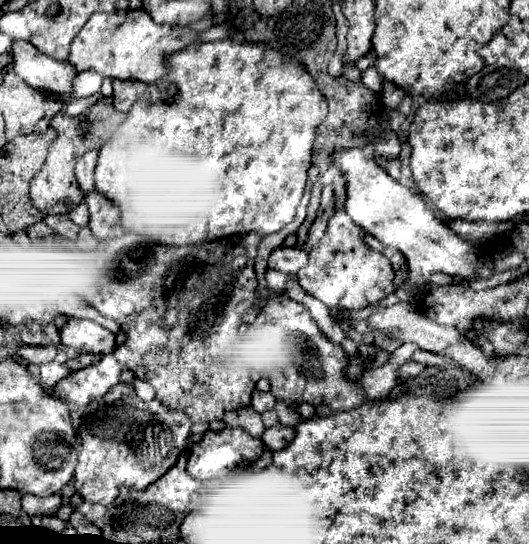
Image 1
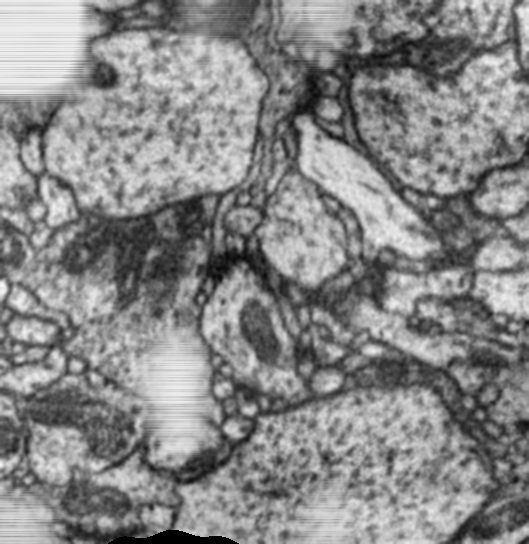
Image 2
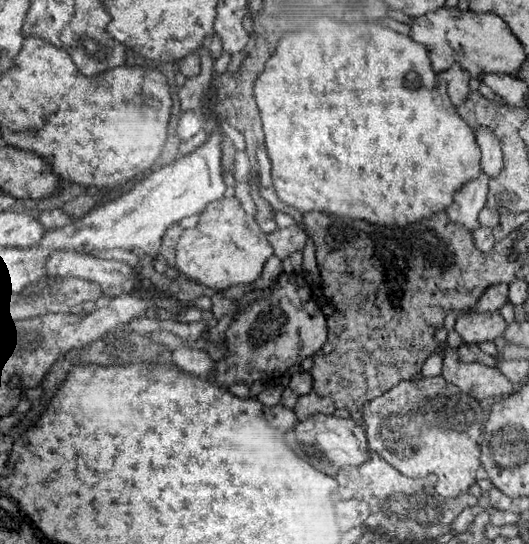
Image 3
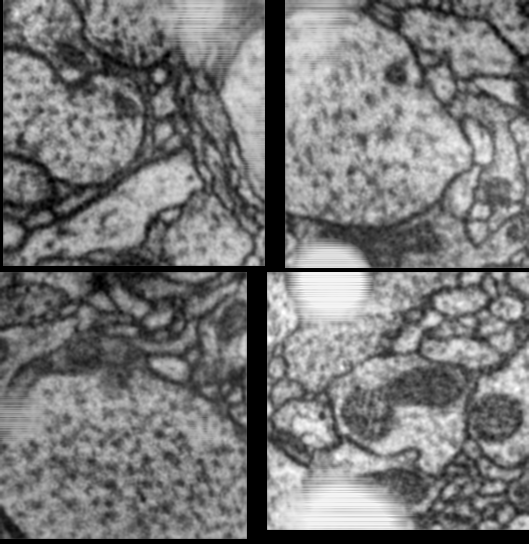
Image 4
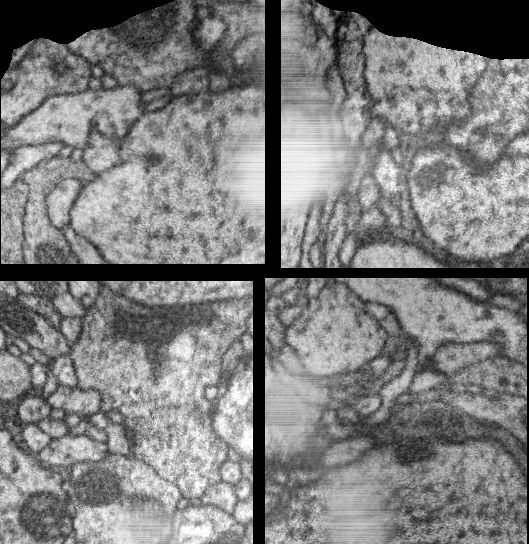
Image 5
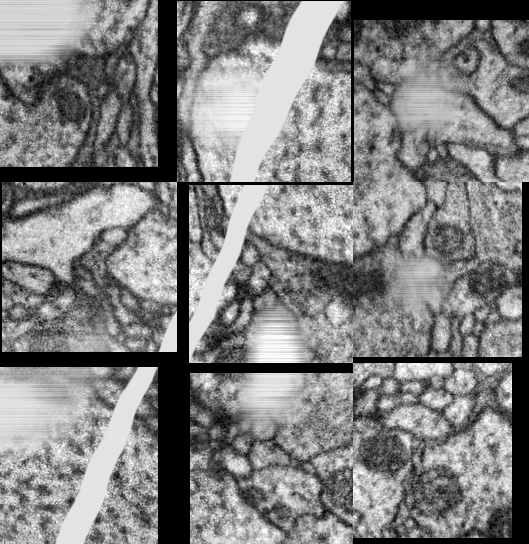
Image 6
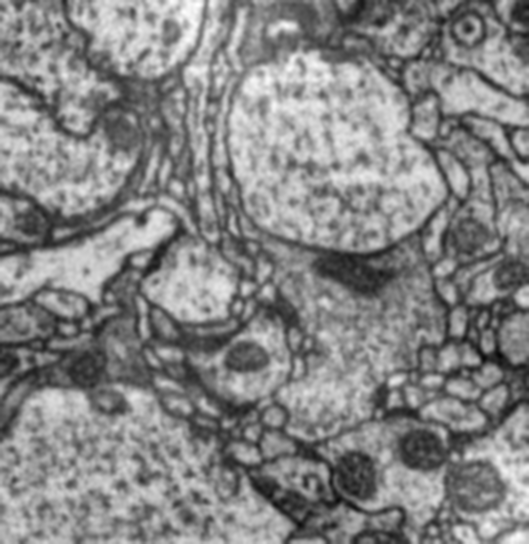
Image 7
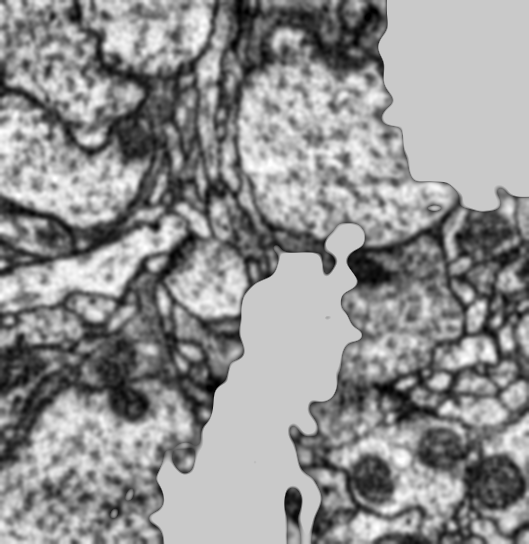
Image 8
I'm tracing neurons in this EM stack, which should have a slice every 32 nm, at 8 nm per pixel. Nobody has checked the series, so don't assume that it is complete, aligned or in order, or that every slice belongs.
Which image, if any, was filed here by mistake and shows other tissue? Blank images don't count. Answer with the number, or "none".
none

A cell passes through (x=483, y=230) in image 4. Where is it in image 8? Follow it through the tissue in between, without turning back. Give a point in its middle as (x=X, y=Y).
(x=467, y=294)

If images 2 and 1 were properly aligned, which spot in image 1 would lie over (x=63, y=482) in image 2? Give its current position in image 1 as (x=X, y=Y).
(x=111, y=500)

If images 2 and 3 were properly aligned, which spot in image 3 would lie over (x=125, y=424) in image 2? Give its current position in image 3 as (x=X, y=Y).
(x=387, y=426)

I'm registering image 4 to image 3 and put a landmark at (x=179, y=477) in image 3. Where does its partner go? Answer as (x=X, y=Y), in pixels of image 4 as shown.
(x=161, y=479)

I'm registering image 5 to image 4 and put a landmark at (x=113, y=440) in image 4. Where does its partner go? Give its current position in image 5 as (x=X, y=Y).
(x=426, y=517)

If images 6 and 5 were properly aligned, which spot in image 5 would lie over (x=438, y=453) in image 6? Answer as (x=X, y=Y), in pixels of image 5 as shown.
(x=45, y=477)

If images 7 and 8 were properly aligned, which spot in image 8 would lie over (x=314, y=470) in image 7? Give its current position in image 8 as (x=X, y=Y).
(x=332, y=479)

